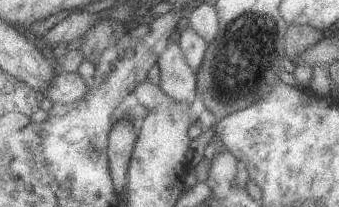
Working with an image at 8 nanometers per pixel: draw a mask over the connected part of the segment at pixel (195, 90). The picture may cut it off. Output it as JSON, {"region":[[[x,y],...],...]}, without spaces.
{"region":[[[172,42],[159,60],[160,86],[180,102],[194,102],[199,96],[199,73],[190,64],[181,42]]]}

